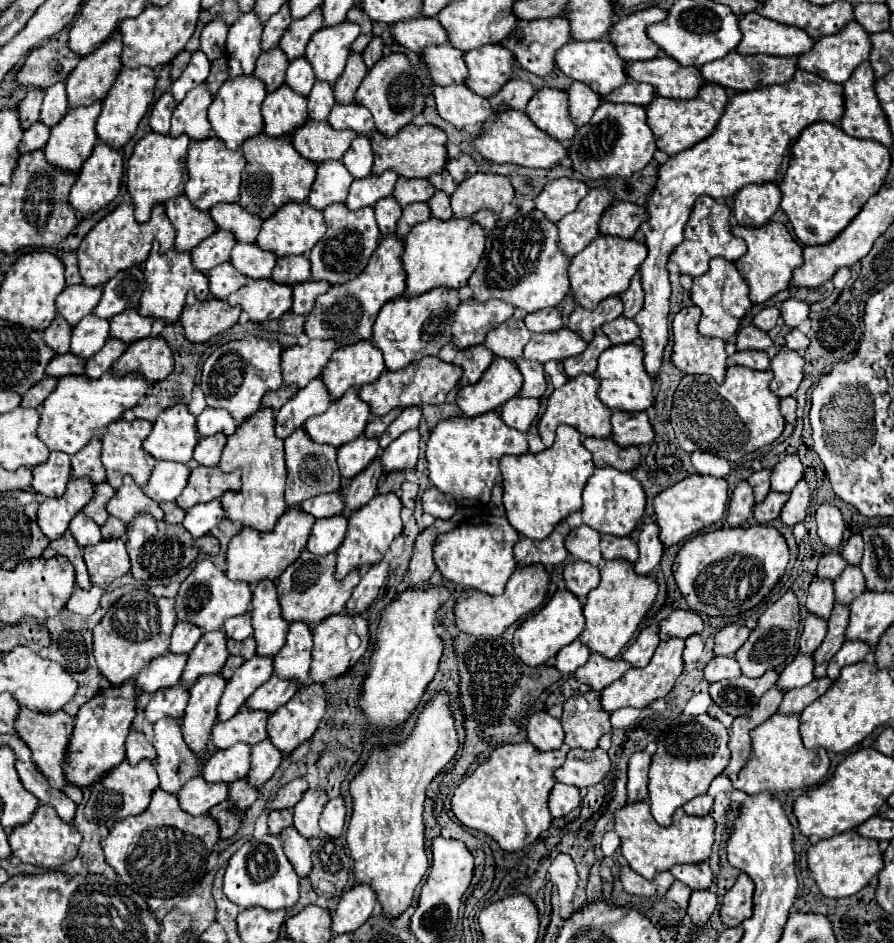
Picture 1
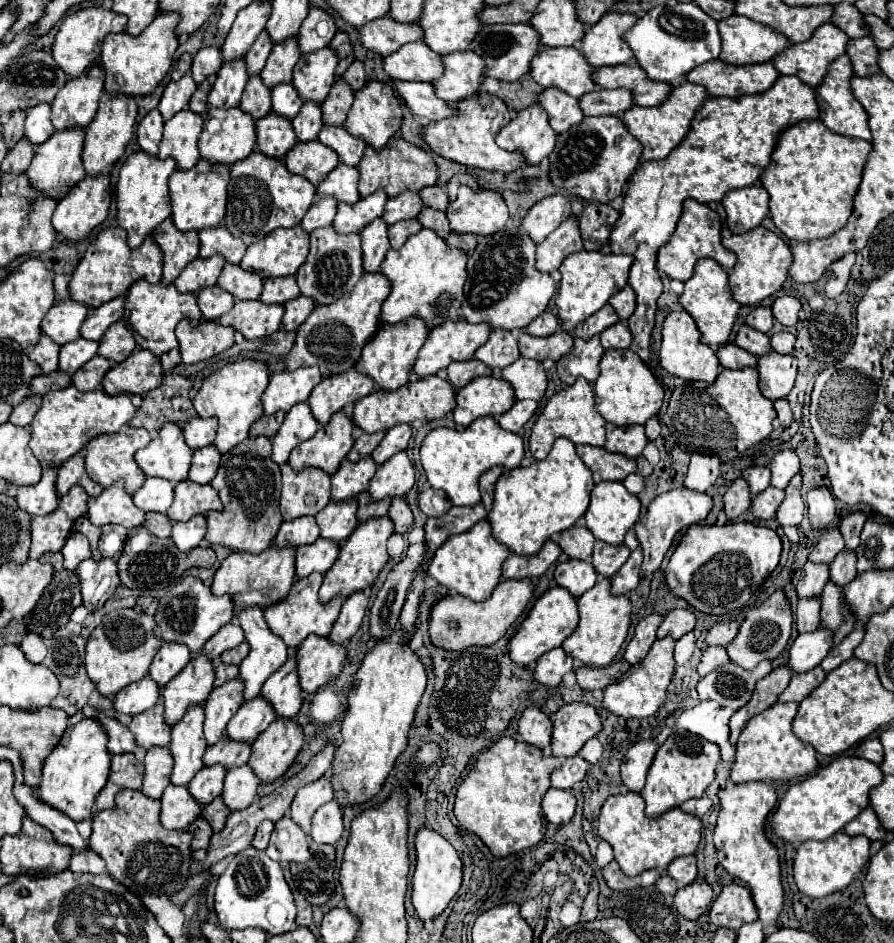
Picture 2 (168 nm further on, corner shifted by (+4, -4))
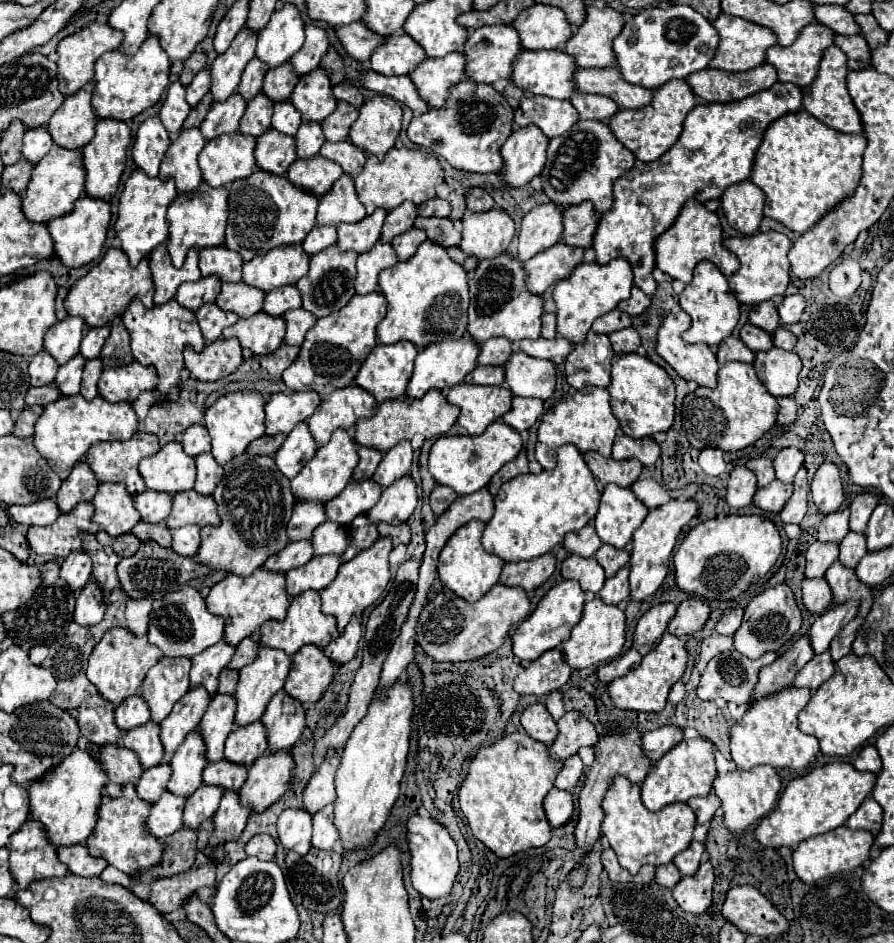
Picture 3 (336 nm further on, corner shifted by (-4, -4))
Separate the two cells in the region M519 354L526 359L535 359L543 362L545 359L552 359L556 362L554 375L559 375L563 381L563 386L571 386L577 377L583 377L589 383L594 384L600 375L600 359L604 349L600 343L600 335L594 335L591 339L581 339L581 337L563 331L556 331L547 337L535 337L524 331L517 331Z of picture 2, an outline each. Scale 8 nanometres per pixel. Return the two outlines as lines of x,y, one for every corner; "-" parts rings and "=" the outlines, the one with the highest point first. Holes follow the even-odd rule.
517,331
519,354
526,359
543,362
545,359
559,361
563,355
573,349
574,335
563,331
556,331
547,337
535,337
524,331
=
594,335
589,340
574,336
573,349
556,361
554,375
559,375
563,386
573,385
577,377
583,377
594,384
600,375
600,359
603,353
600,335

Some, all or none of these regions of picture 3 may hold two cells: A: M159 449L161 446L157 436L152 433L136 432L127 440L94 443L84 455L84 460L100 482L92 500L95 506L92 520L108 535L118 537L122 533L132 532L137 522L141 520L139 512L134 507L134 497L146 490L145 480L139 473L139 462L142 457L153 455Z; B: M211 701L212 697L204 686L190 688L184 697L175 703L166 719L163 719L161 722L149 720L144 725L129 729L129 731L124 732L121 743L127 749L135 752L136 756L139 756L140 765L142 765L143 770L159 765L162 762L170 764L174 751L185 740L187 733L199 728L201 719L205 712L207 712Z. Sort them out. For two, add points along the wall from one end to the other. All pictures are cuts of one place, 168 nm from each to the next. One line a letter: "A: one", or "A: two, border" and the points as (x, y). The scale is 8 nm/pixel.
A: two, border (100, 483), (119, 481), (133, 498)
B: two, border (160, 722), (159, 736), (164, 749), (163, 761)

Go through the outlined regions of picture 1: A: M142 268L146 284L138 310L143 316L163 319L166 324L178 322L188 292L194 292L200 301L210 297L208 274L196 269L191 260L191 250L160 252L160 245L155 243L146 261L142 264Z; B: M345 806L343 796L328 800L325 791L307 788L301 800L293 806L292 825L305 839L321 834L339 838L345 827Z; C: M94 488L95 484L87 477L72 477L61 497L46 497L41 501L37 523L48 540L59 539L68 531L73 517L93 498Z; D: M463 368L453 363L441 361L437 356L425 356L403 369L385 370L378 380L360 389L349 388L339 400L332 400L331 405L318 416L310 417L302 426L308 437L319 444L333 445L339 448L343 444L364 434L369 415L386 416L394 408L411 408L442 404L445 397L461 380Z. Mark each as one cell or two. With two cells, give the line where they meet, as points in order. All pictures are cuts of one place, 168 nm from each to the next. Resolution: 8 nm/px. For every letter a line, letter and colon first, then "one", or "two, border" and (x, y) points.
A: one
B: two, border (328, 800), (322, 808), (317, 821), (322, 833)
C: one
D: two, border (358, 389), (358, 396), (372, 412)

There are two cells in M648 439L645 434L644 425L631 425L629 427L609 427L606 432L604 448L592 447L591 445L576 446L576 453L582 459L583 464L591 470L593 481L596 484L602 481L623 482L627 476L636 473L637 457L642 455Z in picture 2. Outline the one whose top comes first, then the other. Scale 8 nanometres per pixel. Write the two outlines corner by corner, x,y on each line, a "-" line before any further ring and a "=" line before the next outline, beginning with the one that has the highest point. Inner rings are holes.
644,425
609,427
604,449
608,453
620,453
630,459
637,459
647,444
=
580,444
576,446
576,453
591,470
596,484
602,481
623,482
637,470
636,459
630,459
620,453
608,453
604,448

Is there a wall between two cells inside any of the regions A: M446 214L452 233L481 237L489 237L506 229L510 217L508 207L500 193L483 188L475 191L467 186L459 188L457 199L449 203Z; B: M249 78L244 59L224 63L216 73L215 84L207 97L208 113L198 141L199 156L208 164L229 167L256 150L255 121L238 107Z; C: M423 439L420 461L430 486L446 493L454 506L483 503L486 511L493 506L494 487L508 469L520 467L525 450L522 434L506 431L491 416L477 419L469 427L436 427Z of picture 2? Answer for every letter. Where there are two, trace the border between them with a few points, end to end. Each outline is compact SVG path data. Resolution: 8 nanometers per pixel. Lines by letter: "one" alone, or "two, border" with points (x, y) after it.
A: one
B: two, border (237, 106), (230, 108), (214, 107), (208, 110)
C: two, border (505, 470), (500, 465), (496, 465), (486, 470), (478, 478), (480, 502)

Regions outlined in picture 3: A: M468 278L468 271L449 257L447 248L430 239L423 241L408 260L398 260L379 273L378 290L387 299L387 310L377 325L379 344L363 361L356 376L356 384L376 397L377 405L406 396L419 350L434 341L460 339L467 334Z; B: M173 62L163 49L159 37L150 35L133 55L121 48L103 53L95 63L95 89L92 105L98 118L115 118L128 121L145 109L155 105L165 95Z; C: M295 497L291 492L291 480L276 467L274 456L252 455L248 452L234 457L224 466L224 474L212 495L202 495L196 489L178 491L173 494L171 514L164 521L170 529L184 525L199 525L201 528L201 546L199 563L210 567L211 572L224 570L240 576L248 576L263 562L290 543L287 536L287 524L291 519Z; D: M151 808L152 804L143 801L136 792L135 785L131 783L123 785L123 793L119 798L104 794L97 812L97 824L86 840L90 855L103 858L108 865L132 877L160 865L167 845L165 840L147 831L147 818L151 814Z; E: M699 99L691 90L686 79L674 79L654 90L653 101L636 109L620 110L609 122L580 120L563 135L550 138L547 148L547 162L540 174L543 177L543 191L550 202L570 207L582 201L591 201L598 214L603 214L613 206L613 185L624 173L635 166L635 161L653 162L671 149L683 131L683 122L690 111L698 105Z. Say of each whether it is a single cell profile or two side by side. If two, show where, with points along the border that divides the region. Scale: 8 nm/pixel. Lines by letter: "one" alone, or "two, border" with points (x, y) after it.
A: two, border (379, 343), (391, 344), (405, 339), (410, 340), (418, 350)
B: one
C: two, border (212, 495), (220, 520), (217, 524), (207, 524), (202, 527)
D: one
E: two, border (608, 122), (608, 126), (614, 136), (638, 159)

